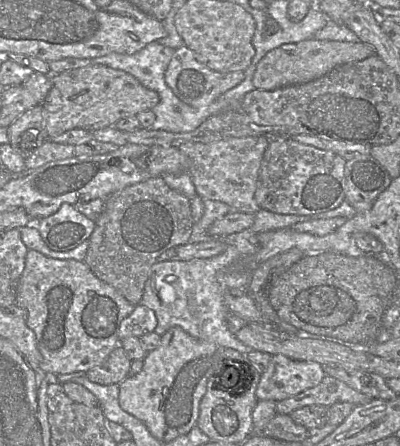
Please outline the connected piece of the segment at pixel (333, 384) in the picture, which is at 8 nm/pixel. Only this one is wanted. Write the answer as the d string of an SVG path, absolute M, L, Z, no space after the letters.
M326 375L323 380L313 388L307 389L297 395L276 402L277 414L289 415L293 411L311 405L329 407L335 403L348 402L354 406L370 402L372 398L360 393L344 382Z

